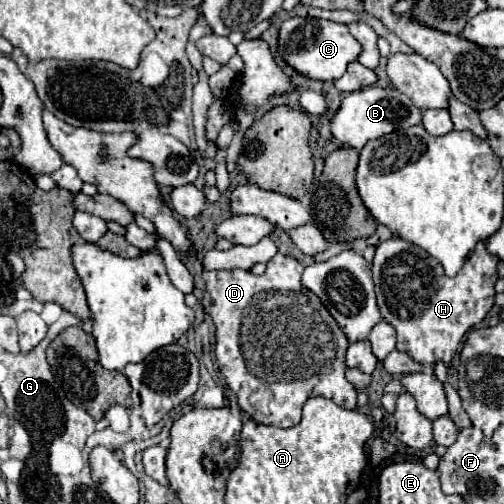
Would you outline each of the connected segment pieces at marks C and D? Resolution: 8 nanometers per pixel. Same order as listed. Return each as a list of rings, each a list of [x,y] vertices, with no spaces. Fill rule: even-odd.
[[[290,17],[280,27],[278,37],[278,51],[284,55],[286,63],[292,65],[298,73],[318,79],[318,81],[336,81],[344,75],[346,65],[358,59],[362,51],[362,43],[356,41],[348,27],[334,21],[324,19],[302,19],[302,17]]]
[[[276,253],[264,275],[254,275],[244,269],[204,271],[204,299],[202,307],[216,325],[216,361],[228,387],[238,399],[242,411],[254,421],[276,427],[294,427],[302,417],[302,405],[308,397],[326,397],[344,409],[356,409],[358,391],[346,381],[344,353],[350,345],[338,323],[330,317],[322,301],[308,289],[302,289],[302,263],[294,257]],[[268,389],[274,399],[250,399],[250,391]]]

